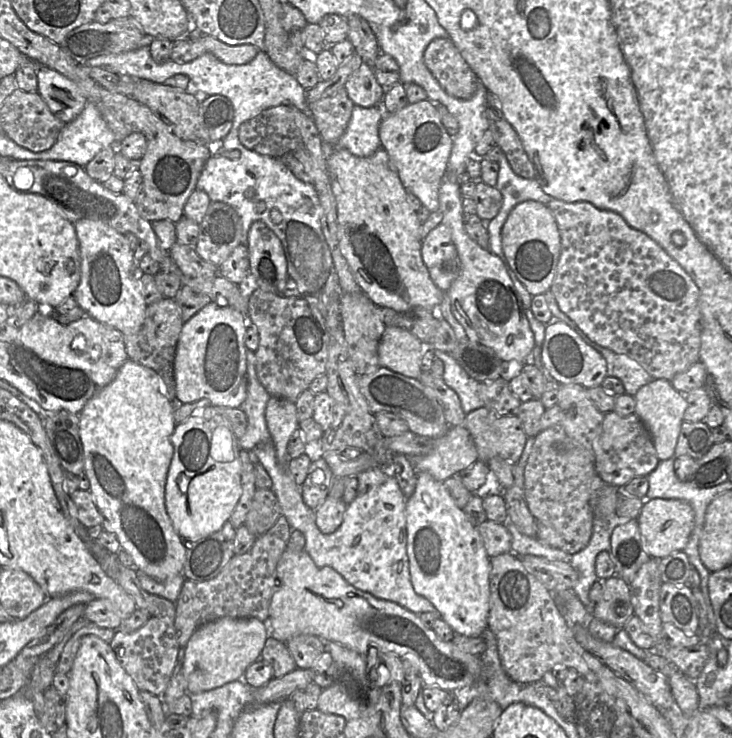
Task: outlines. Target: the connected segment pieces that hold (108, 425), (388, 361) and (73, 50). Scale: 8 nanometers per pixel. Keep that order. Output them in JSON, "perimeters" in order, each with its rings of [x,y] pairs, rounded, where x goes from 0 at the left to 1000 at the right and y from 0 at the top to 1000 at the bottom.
{"perimeters":[[[[175,486],[154,516],[120,543],[107,565],[115,640],[141,701],[141,718],[157,725],[165,745],[179,753],[187,774],[216,787],[250,778],[251,732],[239,721],[225,687],[225,657],[236,618],[234,591],[240,573],[235,546],[227,537],[219,509],[210,501]]],[[[527,442],[515,473],[518,495],[571,514],[581,474],[582,467],[559,449],[548,443]]],[[[176,23],[152,26],[143,33],[126,28],[111,34],[93,45],[82,64],[104,87],[117,88],[119,83],[134,76],[176,70],[205,61],[205,53],[191,34]]]]}

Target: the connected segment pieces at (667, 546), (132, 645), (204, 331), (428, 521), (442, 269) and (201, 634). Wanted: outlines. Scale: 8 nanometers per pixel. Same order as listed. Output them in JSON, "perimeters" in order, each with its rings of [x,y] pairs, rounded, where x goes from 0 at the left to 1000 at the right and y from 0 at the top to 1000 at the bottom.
{"perimeters":[[[[903,675],[880,678],[872,701],[878,744],[895,757],[908,756],[922,747],[933,747],[948,715],[948,702],[945,686],[934,678]]],[[[205,836],[186,855],[172,858],[160,854],[149,874],[189,935],[202,936],[220,946],[228,934],[246,879],[238,841],[231,837]]],[[[287,409],[254,438],[247,447],[238,485],[240,539],[250,547],[283,542],[292,550],[327,553],[337,537],[337,472],[335,451],[340,442],[337,427],[309,415]]],[[[575,640],[570,642],[567,665],[563,672],[555,678],[553,698],[556,724],[555,745],[559,760],[560,783],[566,801],[592,818],[598,832],[601,833],[601,837],[616,850],[622,859],[638,863],[656,863],[658,858],[667,851],[671,756],[664,749],[658,729],[650,713],[643,709],[634,692],[623,684],[613,665],[607,659],[605,652],[593,649],[583,640]]],[[[601,302],[577,327],[577,352],[596,388],[611,396],[627,374],[630,355],[615,309]]],[[[303,836],[268,852],[253,875],[249,897],[254,940],[268,940],[332,920],[336,907],[355,893],[369,852],[350,837]]]]}

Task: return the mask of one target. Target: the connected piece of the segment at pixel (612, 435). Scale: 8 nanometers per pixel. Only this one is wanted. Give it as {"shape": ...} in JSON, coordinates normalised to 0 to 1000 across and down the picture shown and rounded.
{"shape":[[[839,557],[825,561],[822,587],[813,596],[811,618],[818,646],[842,661],[851,661],[869,646],[884,646],[902,626],[891,591],[876,568],[867,560],[848,565]]]}

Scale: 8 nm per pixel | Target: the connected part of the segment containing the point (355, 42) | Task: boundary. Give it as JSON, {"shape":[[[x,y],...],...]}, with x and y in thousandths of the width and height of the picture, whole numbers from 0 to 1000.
{"shape":[[[489,20],[470,24],[474,24],[477,37],[474,53],[495,81],[508,91],[520,68],[504,31]]]}

